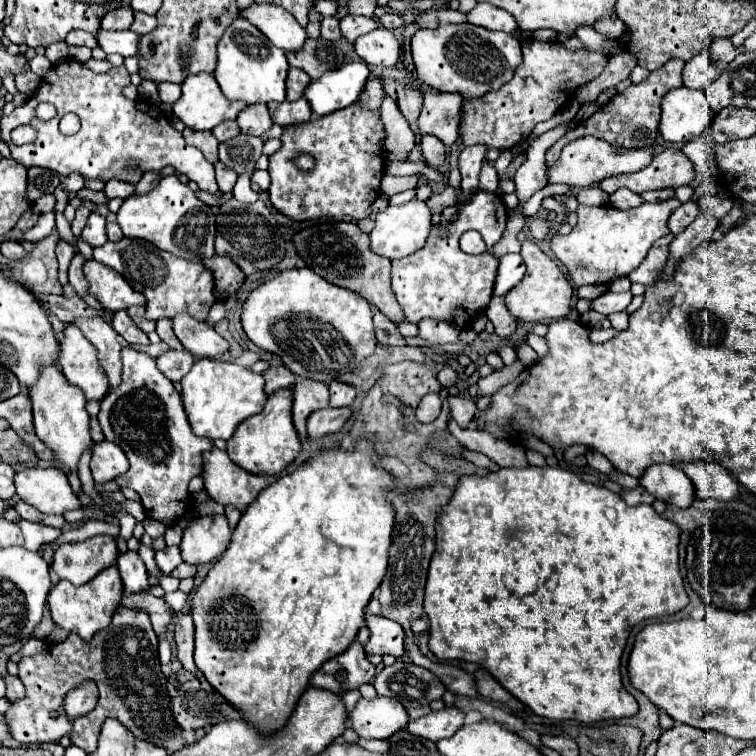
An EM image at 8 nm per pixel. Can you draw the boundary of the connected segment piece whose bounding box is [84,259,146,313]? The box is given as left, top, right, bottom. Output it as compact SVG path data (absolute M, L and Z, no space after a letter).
M94 259L84 263L84 275L90 283L90 295L94 295L110 313L132 305L146 305L146 299L136 293L116 271L96 263Z

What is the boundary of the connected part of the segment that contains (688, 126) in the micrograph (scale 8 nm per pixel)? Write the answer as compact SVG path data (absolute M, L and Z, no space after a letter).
M674 89L662 99L662 105L664 119L660 123L660 133L666 141L676 145L698 139L712 121L712 111L706 103L704 91L698 89Z

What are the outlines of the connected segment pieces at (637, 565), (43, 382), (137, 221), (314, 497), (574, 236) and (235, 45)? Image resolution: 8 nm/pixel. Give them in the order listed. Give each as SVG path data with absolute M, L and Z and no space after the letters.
M508 467L486 477L464 477L460 479L450 503L440 511L436 523L436 551L430 561L424 595L424 613L430 617L428 649L438 659L460 659L482 665L500 681L504 689L540 717L554 721L576 719L582 723L632 717L638 713L638 703L622 687L620 679L620 657L630 629L638 621L674 615L688 605L688 595L678 569L678 537L678 525L660 517L652 505L640 503L630 507L614 491L586 483L562 467Z
M50 365L42 371L38 385L34 389L30 389L30 399L32 399L32 409L34 409L36 435L54 453L54 457L52 457L54 467L66 469L68 473L76 473L82 453L88 447L92 447L90 415L86 411L84 393L78 387L72 387L64 379L64 375L58 367Z
M176 175L160 179L160 183L146 195L140 197L130 195L118 211L118 225L124 237L150 241L158 249L168 251L186 261L202 263L204 259L212 259L216 255L214 251L216 215L212 207L202 203L196 197L196 193L186 183L182 183Z
M360 439L360 443L354 443L352 449L342 449L338 445L332 445L328 449L320 449L314 457L310 457L304 465L296 467L296 471L286 473L278 477L272 485L260 491L256 501L244 511L238 527L232 533L232 541L228 549L218 557L214 567L208 571L204 583L196 589L192 597L192 609L190 615L194 619L196 627L196 651L194 661L196 667L204 673L206 681L220 691L228 703L234 707L240 707L244 711L244 719L250 723L256 723L258 729L270 733L274 729L280 729L286 721L290 711L296 707L296 701L300 699L302 691L306 689L310 677L334 655L348 649L348 645L356 639L362 625L366 625L364 609L368 601L372 599L372 593L382 583L386 571L388 571L388 549L392 545L392 529L394 529L394 507L388 501L388 491L396 483L396 477L378 465L380 455L374 449L376 443L372 439Z
M668 199L660 203L642 203L630 211L622 211L612 205L590 207L578 203L578 223L568 235L554 233L550 239L550 247L554 255L566 265L572 281L578 287L610 283L612 279L626 277L632 269L636 269L646 259L652 243L670 233L668 217L680 205L682 203L678 199Z
M238 17L218 41L218 65L214 77L230 101L242 101L244 105L270 101L282 103L286 99L286 73L286 53L278 47L272 47L264 33L244 17Z

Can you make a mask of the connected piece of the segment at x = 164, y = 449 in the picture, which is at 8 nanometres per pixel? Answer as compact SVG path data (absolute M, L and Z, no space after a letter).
M124 347L122 363L122 383L102 399L98 421L106 439L126 451L130 461L130 469L116 479L118 485L130 487L140 495L148 519L170 525L186 515L188 483L192 477L202 475L202 455L212 451L214 443L192 433L182 397L150 355Z

